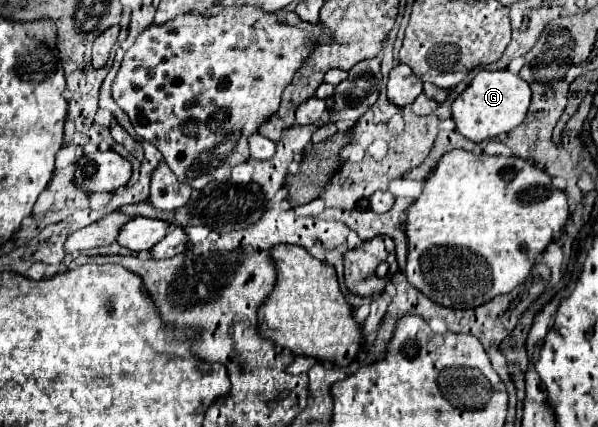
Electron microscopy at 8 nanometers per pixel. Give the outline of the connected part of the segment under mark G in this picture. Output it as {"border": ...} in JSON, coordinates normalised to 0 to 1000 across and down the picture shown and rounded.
{"border":[[[801,166],[788,199],[758,237],[758,283],[774,321],[808,335],[868,297],[881,274],[885,241],[888,208],[868,176],[855,166]]]}

